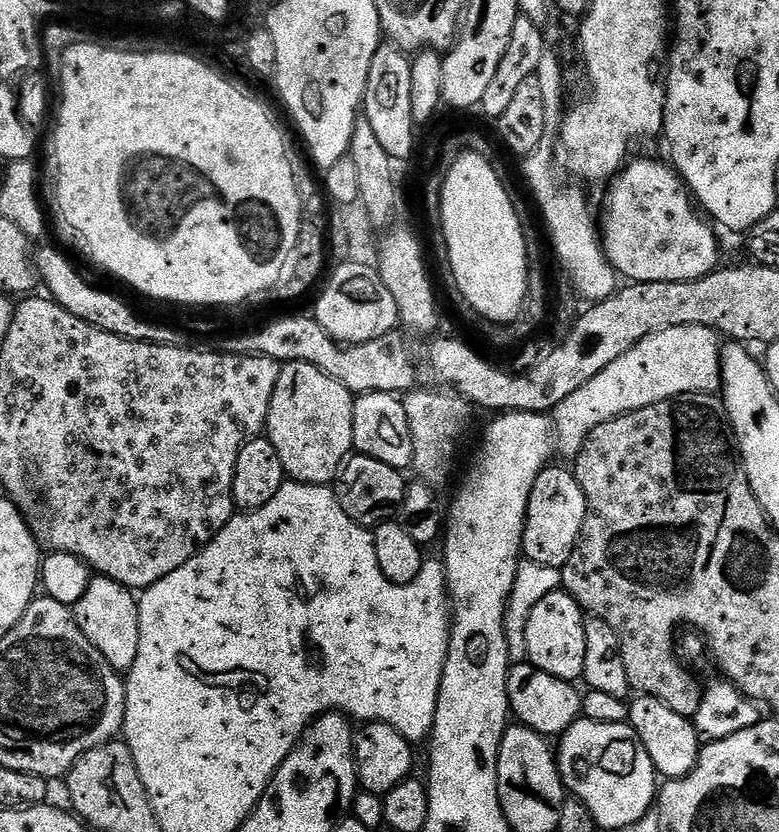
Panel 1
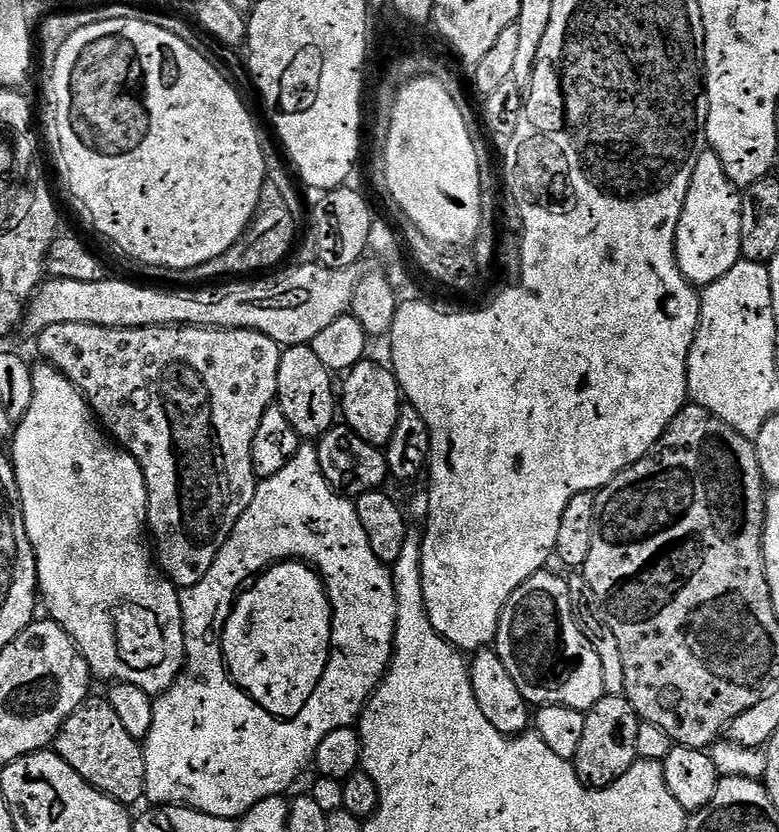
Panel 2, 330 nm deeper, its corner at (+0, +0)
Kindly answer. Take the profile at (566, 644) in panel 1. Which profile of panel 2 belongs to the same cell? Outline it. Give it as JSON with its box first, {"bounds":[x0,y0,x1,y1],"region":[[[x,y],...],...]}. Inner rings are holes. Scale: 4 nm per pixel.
{"bounds":[494,570,606,714],"region":[[[541,570],[526,578],[526,582],[522,582],[522,586],[518,586],[514,594],[510,594],[506,606],[500,611],[494,651],[498,658],[502,658],[502,666],[510,670],[514,686],[518,686],[522,698],[526,698],[529,705],[570,706],[570,710],[587,714],[606,694],[602,686],[602,661],[599,660],[598,654],[594,654],[594,646],[590,646],[586,634],[578,630],[567,579],[563,575],[555,576],[548,571]]]}

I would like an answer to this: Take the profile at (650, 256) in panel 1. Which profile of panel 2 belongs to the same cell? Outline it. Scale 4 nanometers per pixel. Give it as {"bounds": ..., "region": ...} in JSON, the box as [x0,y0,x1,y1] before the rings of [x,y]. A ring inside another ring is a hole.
{"bounds":[676,150,742,284],"region":[[[711,150],[701,151],[698,166],[694,166],[694,178],[690,178],[690,190],[686,190],[686,202],[682,206],[682,218],[676,227],[676,261],[689,284],[712,284],[730,266],[742,259],[742,192],[730,182],[726,170],[722,170],[722,158]]]}

